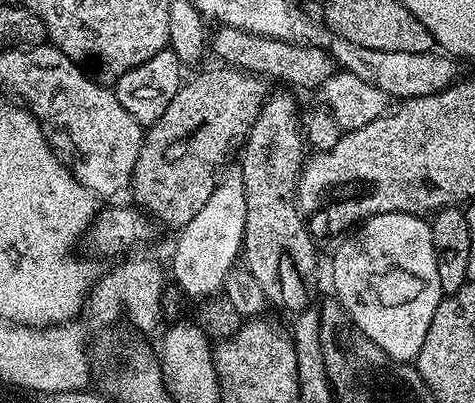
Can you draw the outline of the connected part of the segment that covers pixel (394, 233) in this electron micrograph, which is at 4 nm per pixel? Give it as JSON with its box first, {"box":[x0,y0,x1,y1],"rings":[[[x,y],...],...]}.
{"box":[332,213,444,361],"rings":[[[380,213],[366,219],[346,237],[332,262],[336,300],[357,329],[389,358],[413,361],[444,297],[431,223],[421,215]]]}

